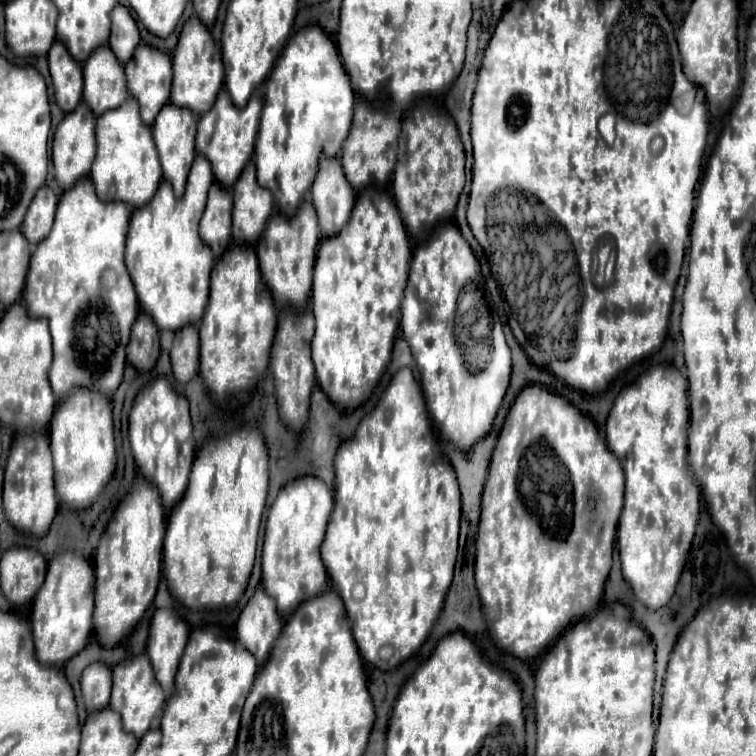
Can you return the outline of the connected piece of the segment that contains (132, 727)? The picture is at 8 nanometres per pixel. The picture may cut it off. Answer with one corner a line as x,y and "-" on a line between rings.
140,654
136,658
132,658
132,660
126,660
126,662
118,664
112,670
112,700
110,700
110,708
122,716
124,728
128,732
132,732
136,738
140,738
140,736
144,736
144,732
148,732
154,716
162,710
162,702
164,702
164,690
156,682
152,664
150,664
146,654

